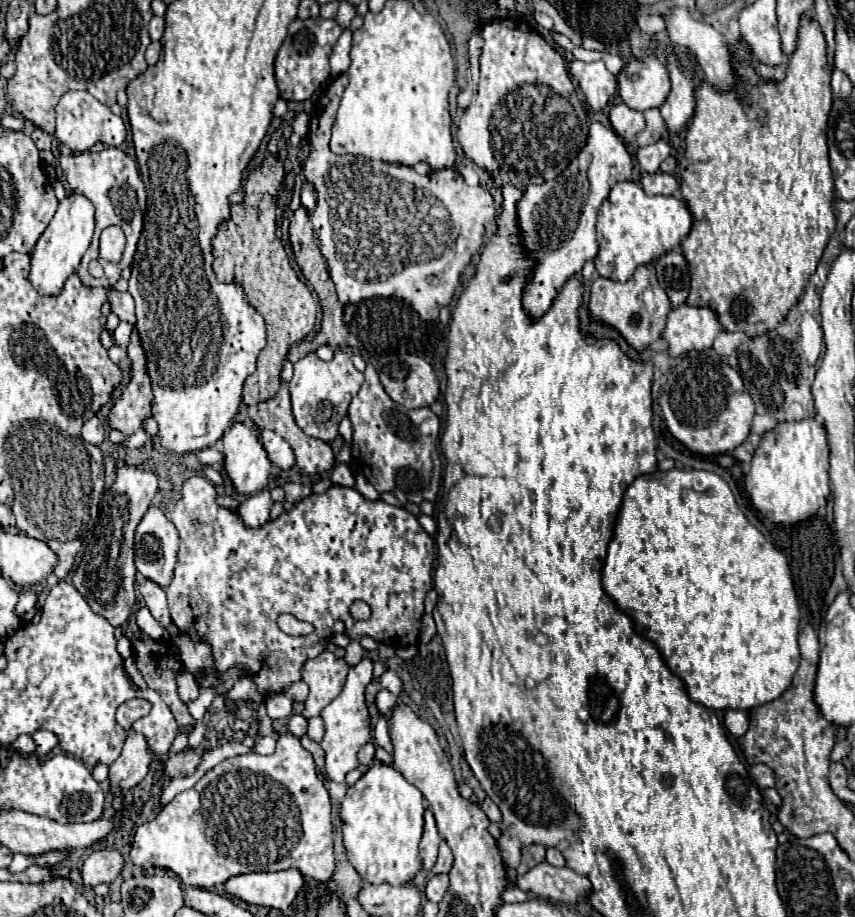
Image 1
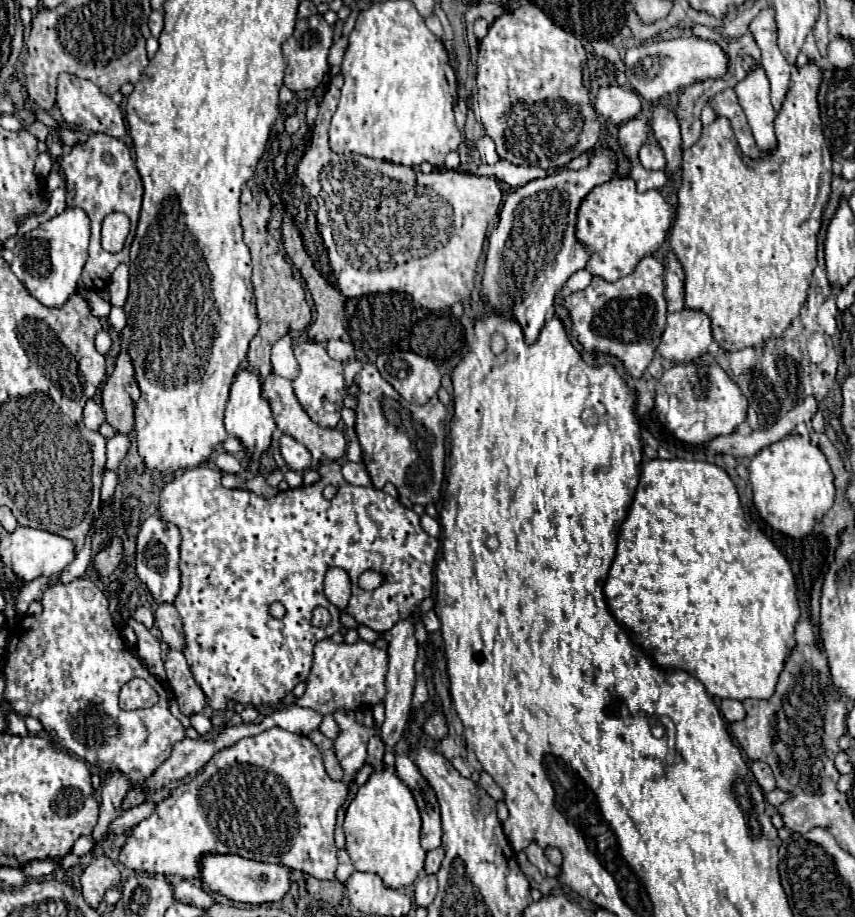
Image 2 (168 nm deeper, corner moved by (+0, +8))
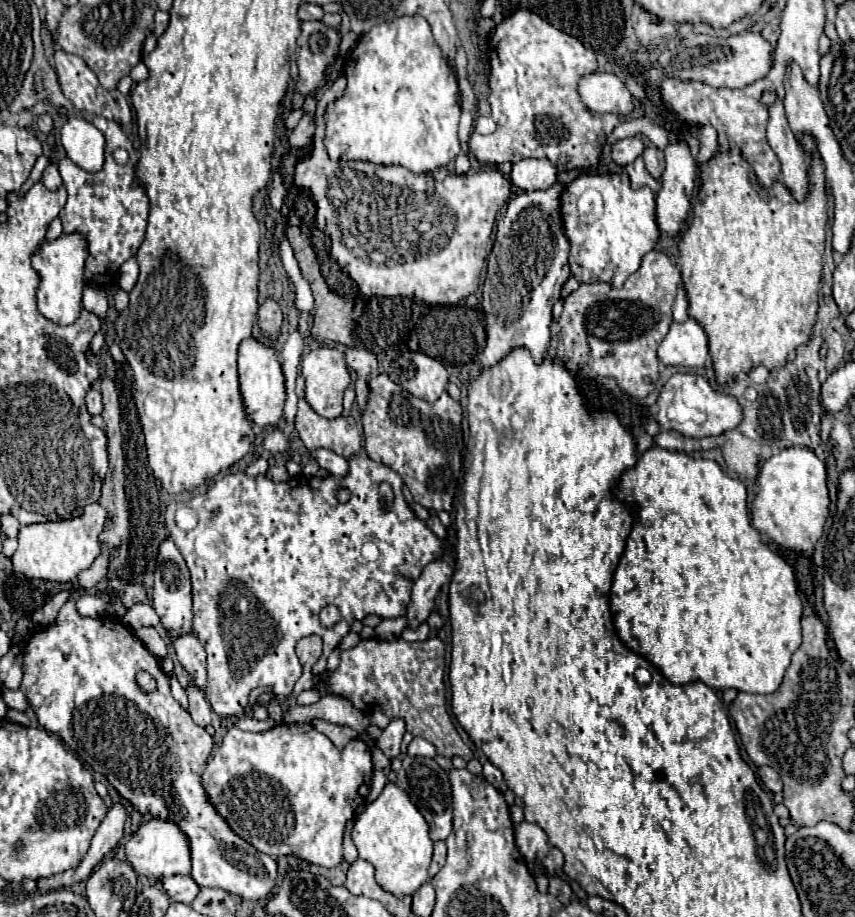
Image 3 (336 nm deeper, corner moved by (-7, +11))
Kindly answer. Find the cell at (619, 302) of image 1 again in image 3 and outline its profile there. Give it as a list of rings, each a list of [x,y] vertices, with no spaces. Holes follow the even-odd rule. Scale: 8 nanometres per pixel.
[[[659,250],[643,256],[641,268],[629,276],[623,288],[613,288],[607,282],[581,284],[565,298],[565,308],[559,318],[565,346],[563,362],[589,366],[597,376],[615,380],[633,398],[651,394],[659,378],[657,348],[673,322],[671,306],[679,284],[679,268]]]

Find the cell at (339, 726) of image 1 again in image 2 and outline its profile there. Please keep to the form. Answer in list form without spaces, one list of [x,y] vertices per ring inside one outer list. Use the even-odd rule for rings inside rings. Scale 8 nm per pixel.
[[[340,709],[334,713],[334,719],[340,727],[338,737],[334,739],[334,753],[344,771],[342,781],[332,781],[326,775],[320,751],[312,741],[308,741],[308,737],[280,727],[266,729],[260,735],[240,739],[232,749],[224,749],[224,753],[216,753],[216,757],[212,757],[196,777],[180,783],[170,797],[158,803],[156,813],[140,821],[128,835],[120,851],[120,863],[134,871],[194,879],[200,875],[202,857],[218,853],[278,863],[316,879],[332,879],[338,865],[338,849],[334,845],[336,813],[346,799],[348,783],[355,779],[358,770],[366,763],[368,739],[376,735],[376,729],[368,729],[356,721],[354,711]]]

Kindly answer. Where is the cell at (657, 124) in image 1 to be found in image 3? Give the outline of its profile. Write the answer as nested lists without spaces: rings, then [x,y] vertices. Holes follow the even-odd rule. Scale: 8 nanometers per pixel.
[[[633,136],[633,138],[623,138],[623,140],[617,140],[613,146],[611,146],[611,158],[615,164],[619,166],[627,166],[629,162],[633,162],[637,156],[641,156],[641,152],[645,150],[643,142]]]

